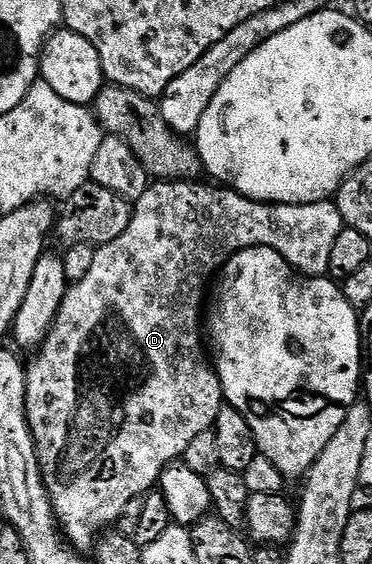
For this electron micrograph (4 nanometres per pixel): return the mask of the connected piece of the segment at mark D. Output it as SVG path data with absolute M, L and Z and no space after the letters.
M157 181L146 189L143 193L143 197L139 197L132 204L131 210L133 216L131 221L127 225L127 229L123 229L123 233L119 233L119 237L115 237L115 241L110 243L100 244L93 252L93 260L91 261L91 270L87 273L87 277L83 277L80 281L72 284L66 290L63 301L61 302L61 308L57 314L57 319L53 323L53 330L49 332L49 336L45 339L44 343L39 348L39 354L37 360L33 363L33 368L30 366L27 371L27 378L25 380L25 412L29 418L29 428L33 431L33 444L37 446L37 458L35 460L36 466L41 466L41 479L43 482L44 490L49 493L49 500L53 502L53 509L57 512L60 522L62 524L69 523L73 519L73 523L77 527L105 527L108 523L113 523L121 514L125 511L125 506L128 505L132 499L140 500L146 493L154 490L155 484L160 480L161 474L165 472L165 468L170 463L178 462L184 456L187 445L191 445L191 441L195 441L195 437L199 437L199 433L204 431L214 430L217 414L219 409L223 405L223 396L221 393L221 382L217 376L214 364L207 358L207 351L201 348L201 339L203 343L203 304L207 299L207 291L205 295L205 286L210 283L211 280L220 272L224 267L226 261L231 258L235 253L239 253L243 249L251 249L252 247L266 247L267 249L275 249L281 254L289 264L292 265L293 270L310 277L321 277L329 270L329 262L331 261L331 249L335 249L335 237L339 237L339 233L343 229L341 222L341 214L337 208L336 202L326 201L324 203L308 203L307 205L283 205L282 203L256 203L254 199L248 199L245 195L240 195L238 191L232 189L226 189L224 186L210 185L208 182L201 183L202 181Z

